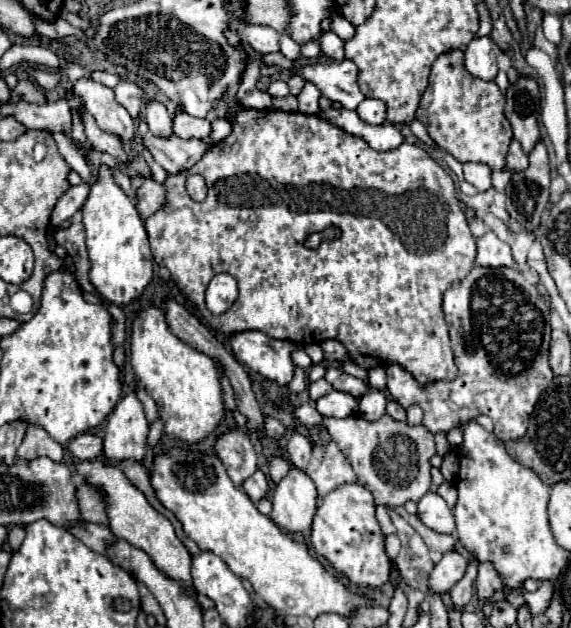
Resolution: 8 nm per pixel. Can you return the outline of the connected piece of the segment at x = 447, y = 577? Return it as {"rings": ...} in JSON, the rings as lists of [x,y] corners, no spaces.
{"rings":[[[456,551],[446,553],[430,573],[429,592],[437,594],[449,592],[462,579],[466,567],[468,567],[468,561],[460,553]]]}

